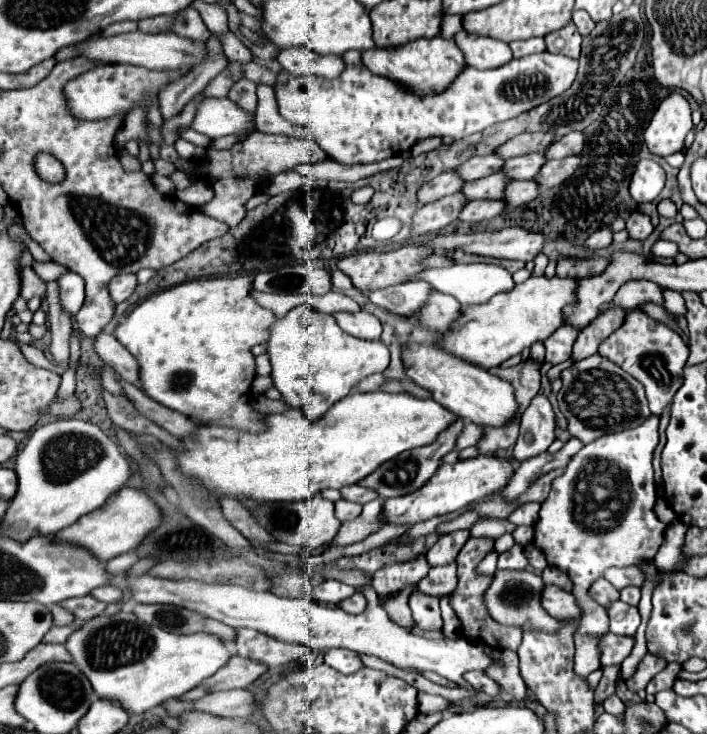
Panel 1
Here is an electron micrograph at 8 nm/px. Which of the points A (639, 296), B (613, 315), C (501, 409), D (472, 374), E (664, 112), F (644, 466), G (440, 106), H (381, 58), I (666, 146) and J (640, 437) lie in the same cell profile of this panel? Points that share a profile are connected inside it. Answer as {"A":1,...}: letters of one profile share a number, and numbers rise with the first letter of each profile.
{"A":1,"B":2,"C":3,"D":3,"E":4,"F":5,"G":6,"H":7,"I":4,"J":5}

